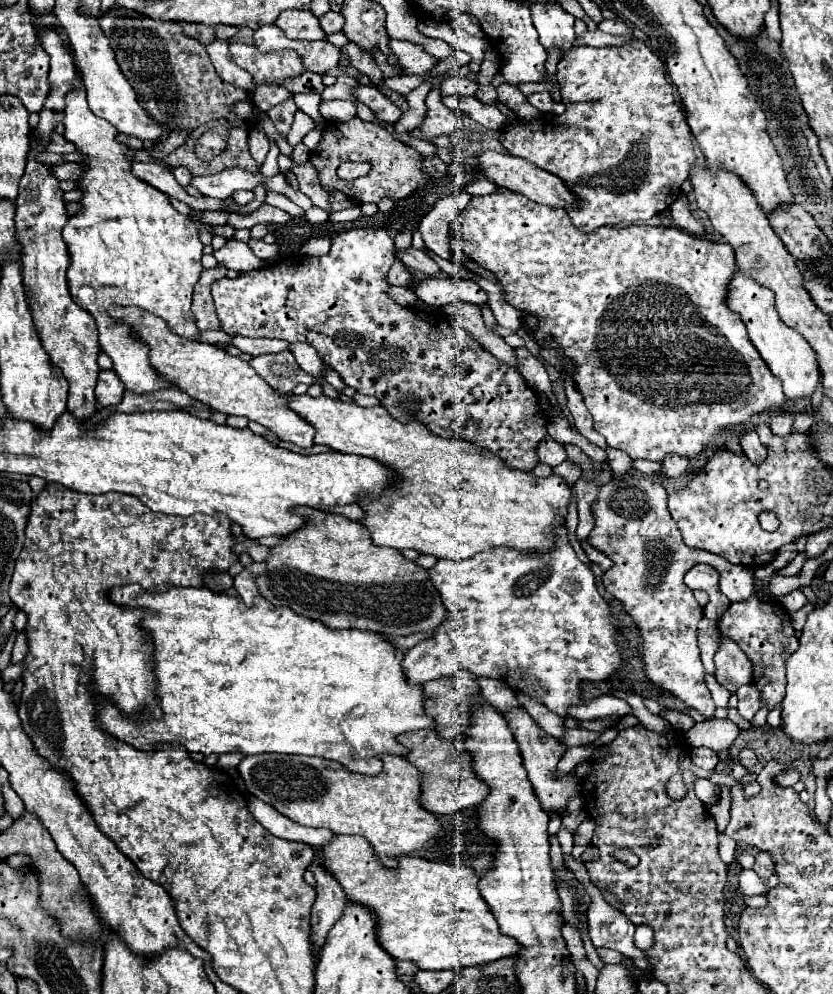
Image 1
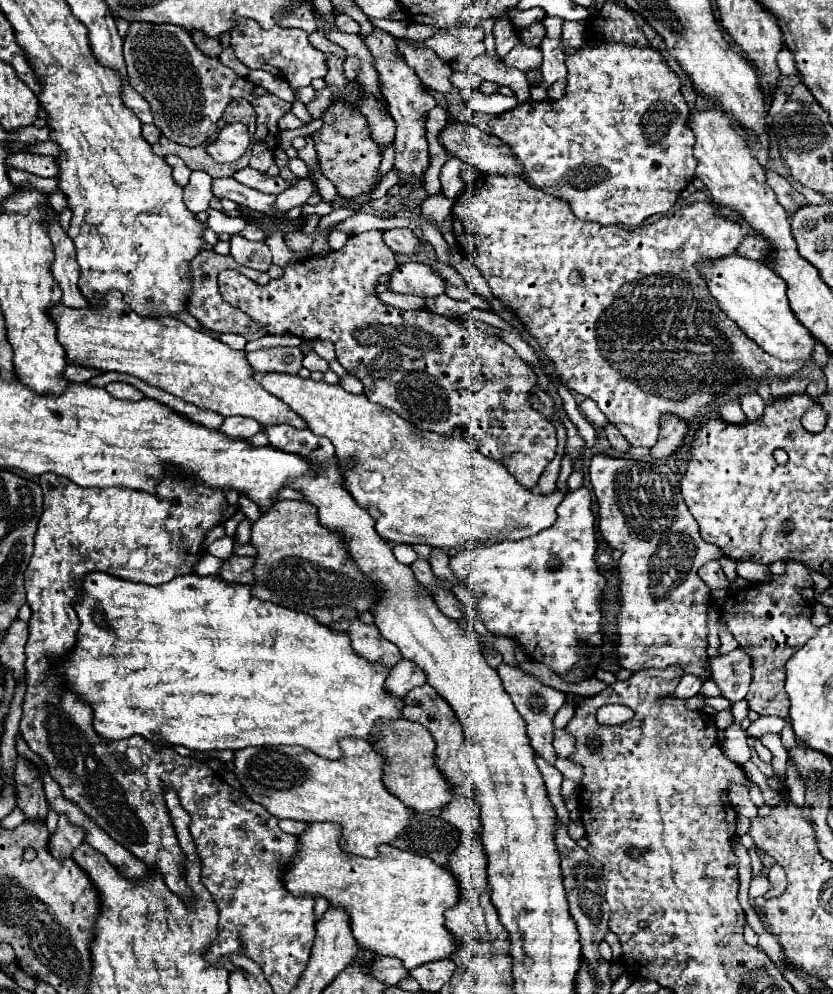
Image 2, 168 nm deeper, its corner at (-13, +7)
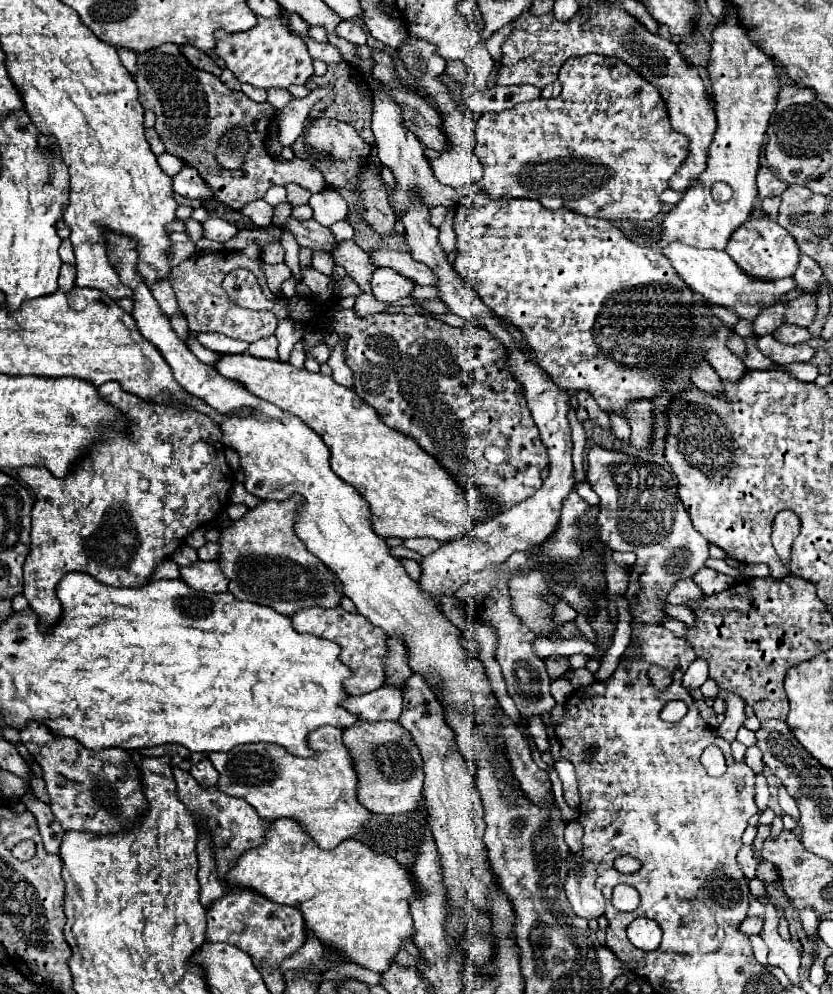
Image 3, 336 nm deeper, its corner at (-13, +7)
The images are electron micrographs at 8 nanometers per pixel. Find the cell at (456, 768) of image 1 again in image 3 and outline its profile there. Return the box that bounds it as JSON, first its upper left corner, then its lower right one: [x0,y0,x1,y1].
[343,721,423,813]

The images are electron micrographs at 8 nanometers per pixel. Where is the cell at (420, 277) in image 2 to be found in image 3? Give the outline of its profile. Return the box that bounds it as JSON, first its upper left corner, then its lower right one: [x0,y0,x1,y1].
[371,269,415,301]

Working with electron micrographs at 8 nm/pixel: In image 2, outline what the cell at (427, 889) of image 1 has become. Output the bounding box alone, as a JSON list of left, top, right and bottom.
[285,823,461,969]

